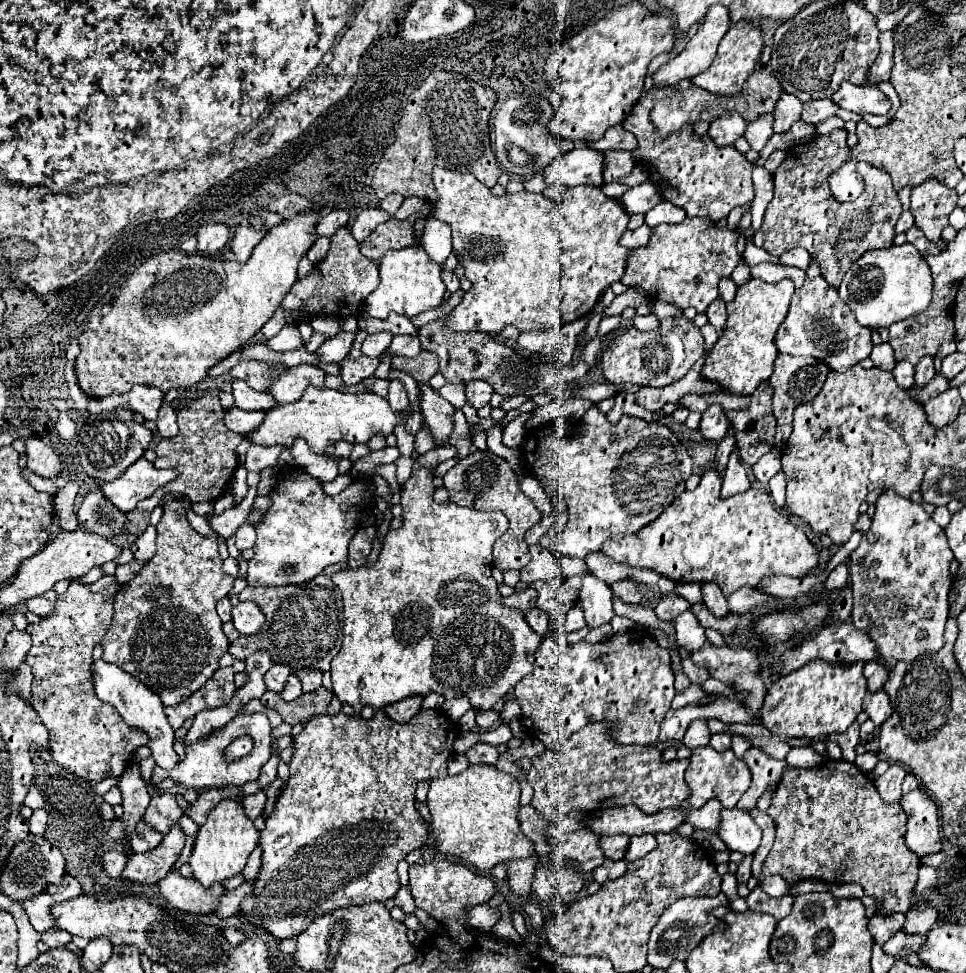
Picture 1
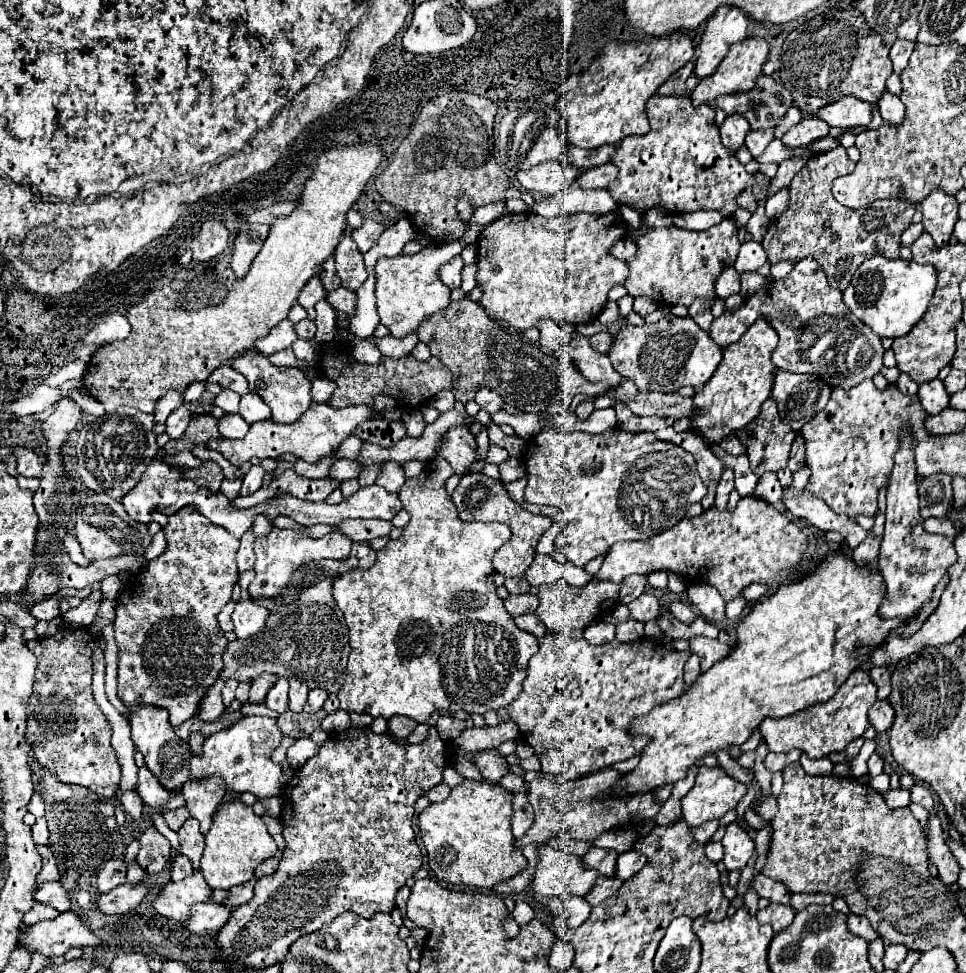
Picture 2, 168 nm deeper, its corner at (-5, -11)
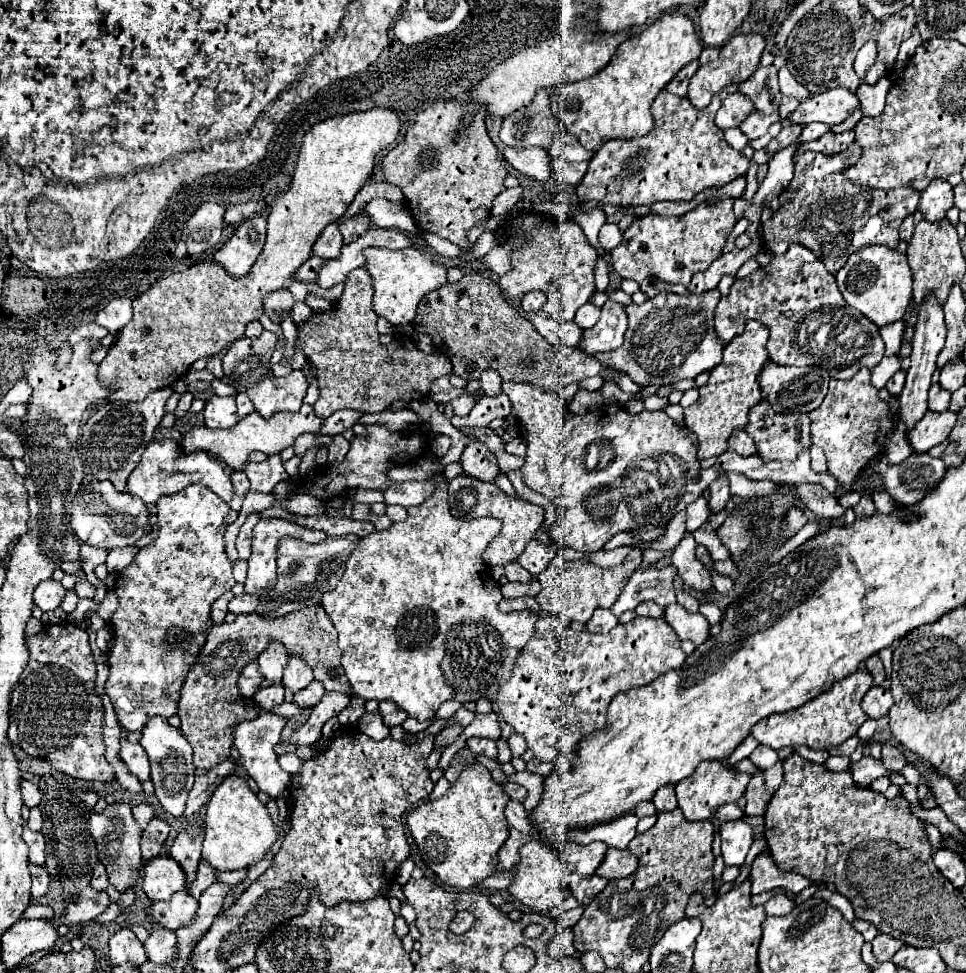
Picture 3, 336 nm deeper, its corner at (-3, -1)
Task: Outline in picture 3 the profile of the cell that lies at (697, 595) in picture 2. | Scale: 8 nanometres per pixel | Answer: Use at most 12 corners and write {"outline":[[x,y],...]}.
{"outline":[[687,533],[671,555],[671,565],[693,589],[713,589],[707,567],[695,557],[695,539]]}

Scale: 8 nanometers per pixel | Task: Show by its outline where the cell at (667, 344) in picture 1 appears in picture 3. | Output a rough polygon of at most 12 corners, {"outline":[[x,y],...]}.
{"outline":[[719,291],[627,305],[625,343],[595,357],[637,385],[721,363]]}

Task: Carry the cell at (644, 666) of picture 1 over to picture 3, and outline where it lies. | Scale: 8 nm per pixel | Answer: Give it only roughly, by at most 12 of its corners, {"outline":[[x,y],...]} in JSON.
{"outline":[[541,615],[499,689],[539,761],[575,761],[617,693],[681,669],[663,617]]}

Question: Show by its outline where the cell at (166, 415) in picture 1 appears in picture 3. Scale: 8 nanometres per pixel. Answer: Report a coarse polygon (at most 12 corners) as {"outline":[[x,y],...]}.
{"outline":[[183,393],[175,409],[175,417],[181,417],[191,409],[193,395]]}

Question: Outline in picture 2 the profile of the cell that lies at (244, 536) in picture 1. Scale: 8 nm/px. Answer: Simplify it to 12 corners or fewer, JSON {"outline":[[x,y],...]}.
{"outline":[[249,531],[241,537],[237,551],[239,571],[253,569],[255,563],[253,541]]}

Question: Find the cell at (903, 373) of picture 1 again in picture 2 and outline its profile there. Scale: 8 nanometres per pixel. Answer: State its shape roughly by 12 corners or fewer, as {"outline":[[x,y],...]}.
{"outline":[[901,373],[897,389],[907,395],[917,395],[917,383]]}

